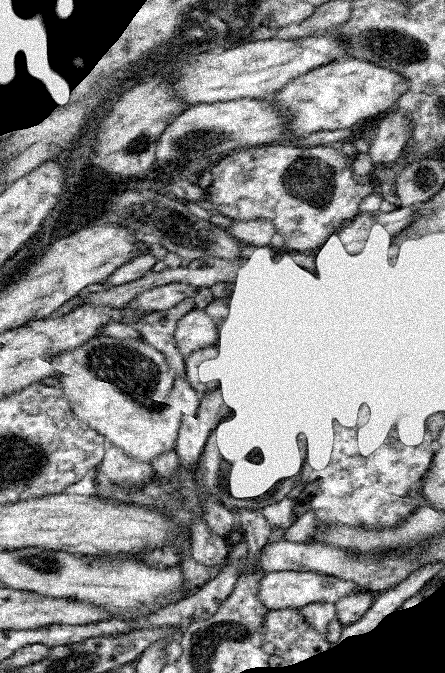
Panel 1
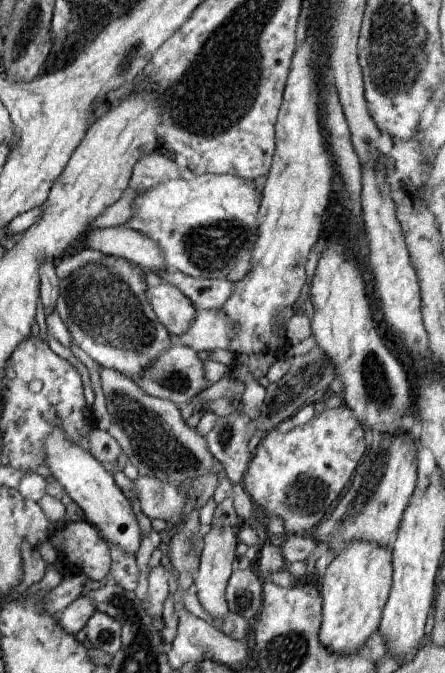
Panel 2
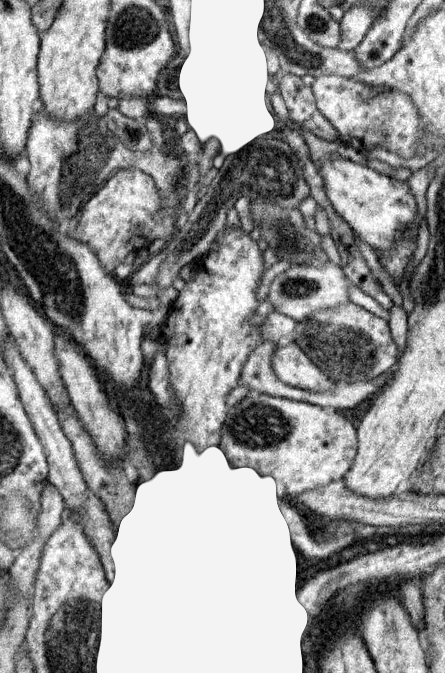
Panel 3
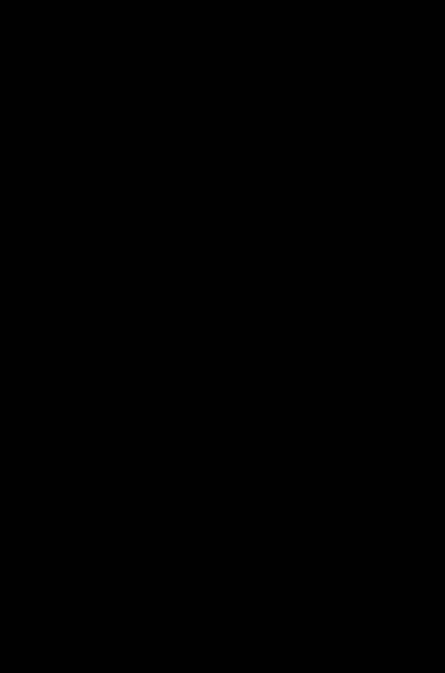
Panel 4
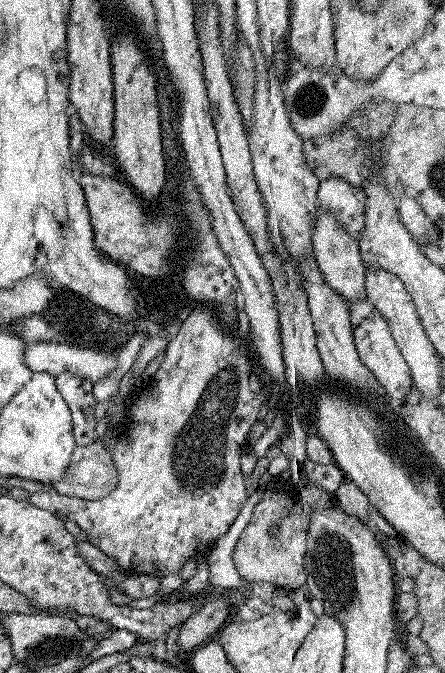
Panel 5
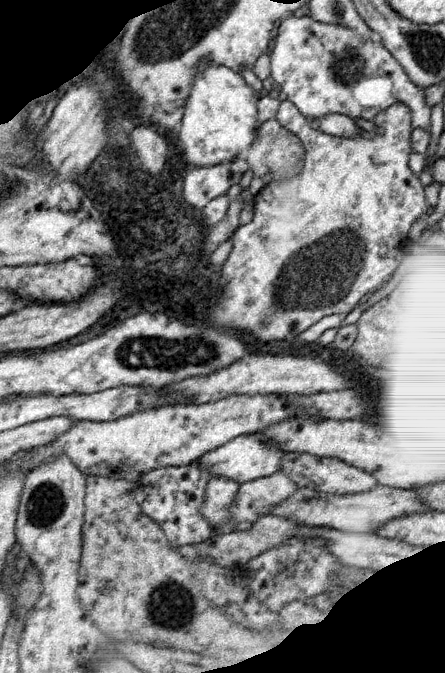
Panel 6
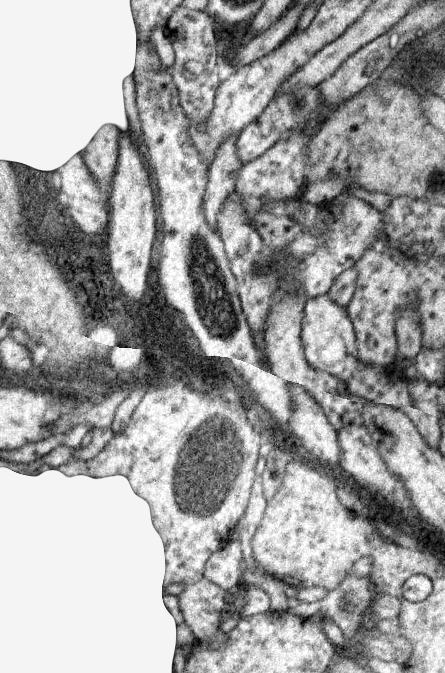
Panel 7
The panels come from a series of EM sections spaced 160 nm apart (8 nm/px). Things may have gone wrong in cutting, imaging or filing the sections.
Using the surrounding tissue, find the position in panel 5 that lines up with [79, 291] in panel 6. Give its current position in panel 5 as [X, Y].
[126, 233]

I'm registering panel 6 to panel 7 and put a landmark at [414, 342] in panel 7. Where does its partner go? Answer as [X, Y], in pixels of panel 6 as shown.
[308, 522]

